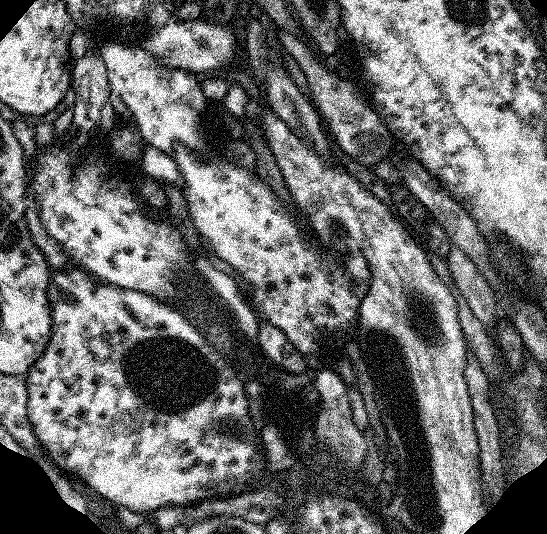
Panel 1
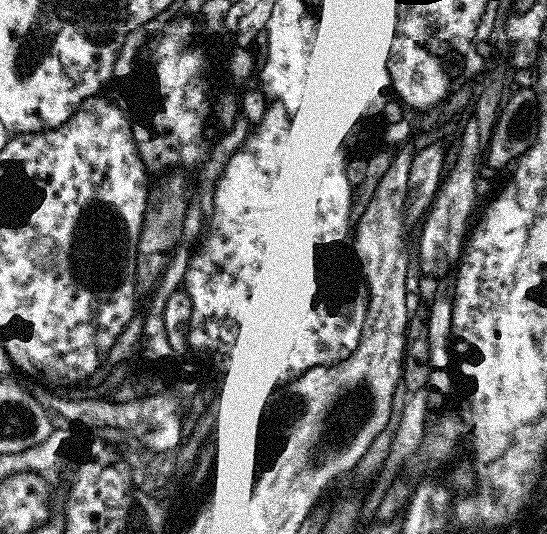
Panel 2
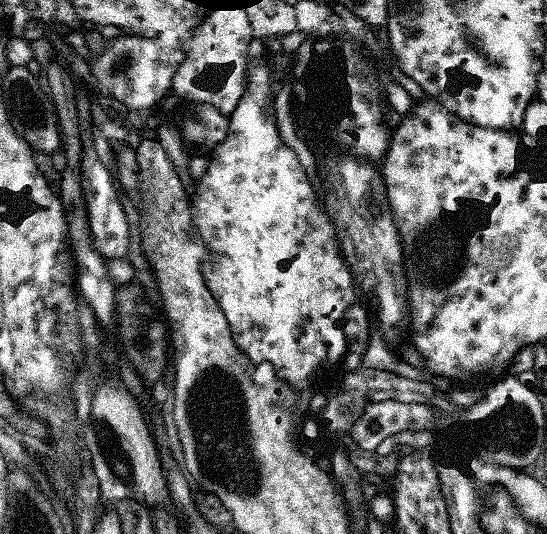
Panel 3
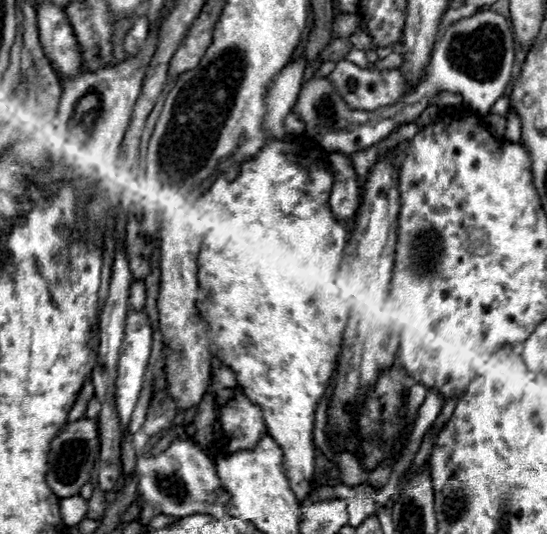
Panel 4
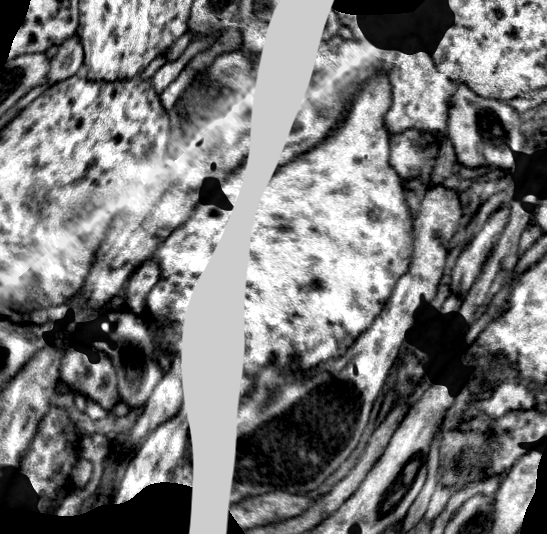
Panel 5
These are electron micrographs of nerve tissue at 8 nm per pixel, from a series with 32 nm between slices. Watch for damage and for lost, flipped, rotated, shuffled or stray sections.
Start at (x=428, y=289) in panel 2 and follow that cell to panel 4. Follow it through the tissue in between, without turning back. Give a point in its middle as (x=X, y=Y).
(x=137, y=295)

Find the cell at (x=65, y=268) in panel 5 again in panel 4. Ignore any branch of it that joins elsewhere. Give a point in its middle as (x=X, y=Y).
(x=473, y=272)

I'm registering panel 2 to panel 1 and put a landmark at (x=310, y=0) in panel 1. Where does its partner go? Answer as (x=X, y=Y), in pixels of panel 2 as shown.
(x=517, y=117)

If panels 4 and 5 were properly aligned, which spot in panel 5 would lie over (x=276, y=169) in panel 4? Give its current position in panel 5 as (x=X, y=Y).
(x=255, y=335)

